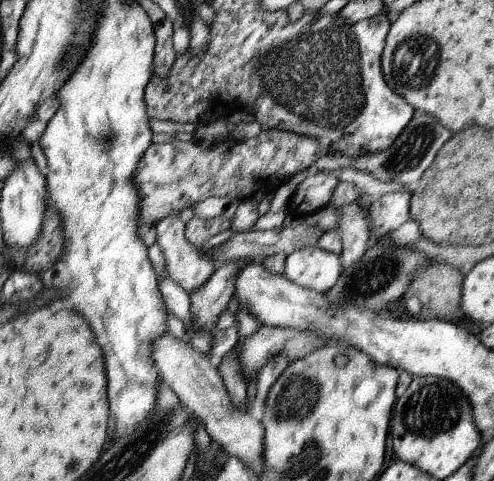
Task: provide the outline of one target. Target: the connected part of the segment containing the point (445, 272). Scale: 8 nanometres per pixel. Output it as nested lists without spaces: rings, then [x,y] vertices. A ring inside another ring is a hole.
[[[435,264],[413,275],[409,294],[416,295],[432,317],[455,320],[452,317],[461,308],[463,280],[464,275],[457,267]]]

